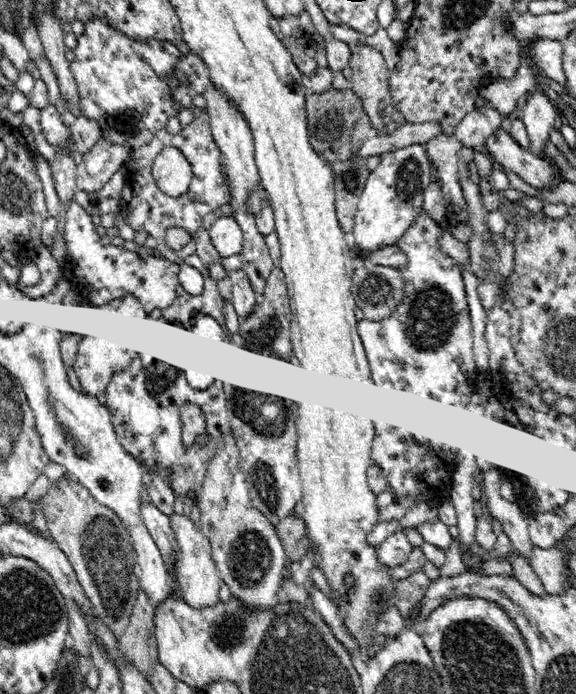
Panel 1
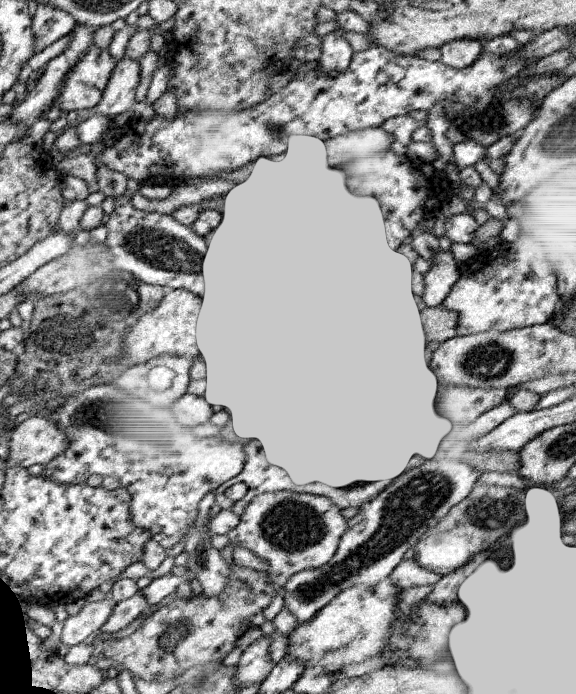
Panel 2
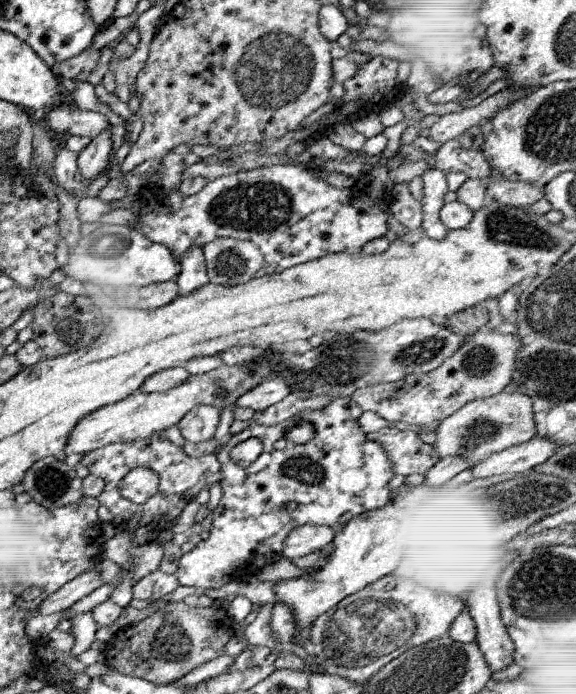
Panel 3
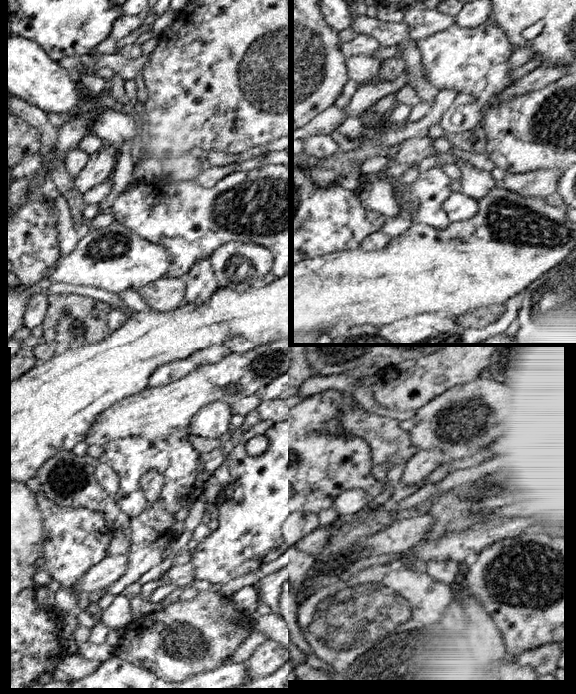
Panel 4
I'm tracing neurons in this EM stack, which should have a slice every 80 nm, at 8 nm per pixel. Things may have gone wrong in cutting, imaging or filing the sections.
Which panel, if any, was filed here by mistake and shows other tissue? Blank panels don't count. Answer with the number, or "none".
none

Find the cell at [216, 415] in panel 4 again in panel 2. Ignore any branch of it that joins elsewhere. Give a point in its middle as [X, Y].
[190, 410]

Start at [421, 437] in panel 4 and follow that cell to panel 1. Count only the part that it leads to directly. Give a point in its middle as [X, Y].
[195, 578]

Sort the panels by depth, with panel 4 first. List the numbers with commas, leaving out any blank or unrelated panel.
4, 3, 1, 2

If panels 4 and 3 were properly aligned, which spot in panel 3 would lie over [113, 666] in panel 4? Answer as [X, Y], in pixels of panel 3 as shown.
[103, 672]

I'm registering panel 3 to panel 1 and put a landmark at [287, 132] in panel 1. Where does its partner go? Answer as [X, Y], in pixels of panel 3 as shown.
[80, 373]

